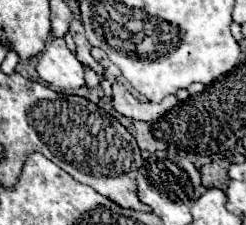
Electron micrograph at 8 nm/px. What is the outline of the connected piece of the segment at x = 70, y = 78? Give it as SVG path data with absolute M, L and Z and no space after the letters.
M52 38L36 64L38 76L56 90L74 90L84 86L84 66L68 50L64 38Z

